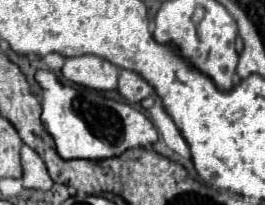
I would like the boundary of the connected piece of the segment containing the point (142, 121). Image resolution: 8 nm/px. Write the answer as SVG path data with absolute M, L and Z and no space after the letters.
M39 69L35 81L41 87L41 123L55 141L55 151L61 159L111 159L123 155L127 149L153 145L157 141L157 129L151 119L129 103L105 99L89 89L79 89L59 83L57 75Z

